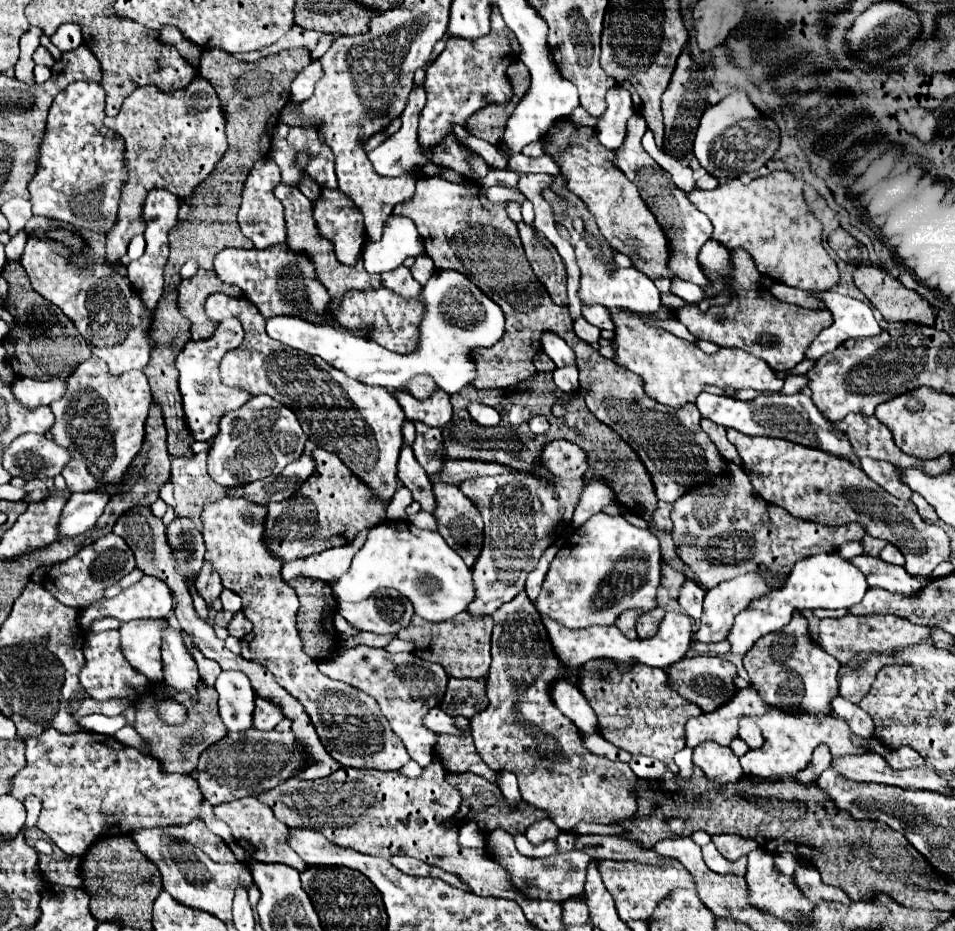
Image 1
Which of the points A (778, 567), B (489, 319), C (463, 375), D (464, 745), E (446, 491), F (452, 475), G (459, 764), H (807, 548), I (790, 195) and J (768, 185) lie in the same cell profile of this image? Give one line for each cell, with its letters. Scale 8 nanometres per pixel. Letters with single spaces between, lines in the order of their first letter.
A H
B C
D G
E
F
I J

